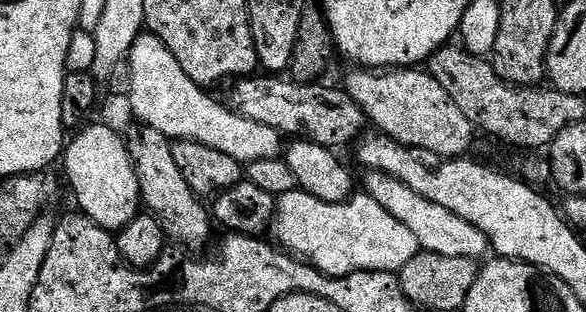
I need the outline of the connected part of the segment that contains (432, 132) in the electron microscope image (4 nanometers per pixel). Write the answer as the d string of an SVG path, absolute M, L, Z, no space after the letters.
M370 68L352 69L352 74L348 76L345 89L349 96L361 109L368 120L368 123L378 133L387 138L397 140L400 146L410 146L411 149L426 152L439 160L448 158L461 158L468 153L471 141L477 137L477 131L471 125L471 121L465 117L465 112L453 104L453 96L433 80L433 76L423 68L391 68L386 72L372 70Z

